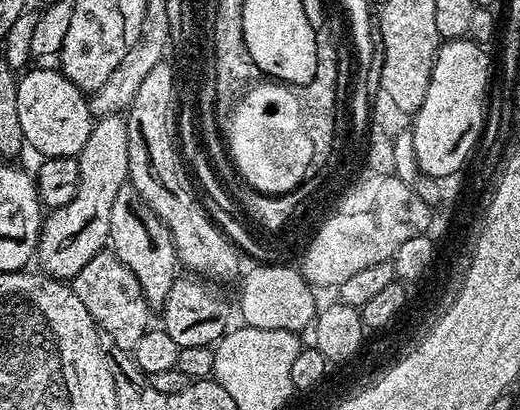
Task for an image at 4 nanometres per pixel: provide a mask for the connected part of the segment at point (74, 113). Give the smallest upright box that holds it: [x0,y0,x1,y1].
[17,67,93,158]

